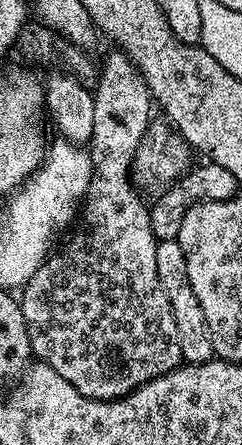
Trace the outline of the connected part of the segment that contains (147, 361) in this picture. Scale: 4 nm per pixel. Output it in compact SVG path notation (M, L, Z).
M113 52L108 54L103 61L101 59L98 86L92 91L94 95L94 118L92 135L88 142L88 152L94 164L94 178L90 180L90 190L86 193L86 200L80 210L80 216L77 218L76 228L69 234L69 237L71 236L70 242L59 253L58 250L51 252L50 256L42 262L41 267L36 271L36 275L32 275L32 279L20 293L20 304L24 323L28 327L31 354L41 364L52 367L52 371L56 371L56 375L64 375L64 379L68 379L68 383L72 383L72 387L76 387L76 391L80 391L80 395L91 397L97 401L115 401L118 397L126 397L144 383L148 383L165 373L170 373L183 364L180 343L176 335L176 319L172 319L170 300L168 295L164 295L164 291L160 287L160 275L156 275L156 247L159 240L152 231L150 210L147 203L142 202L144 200L143 194L132 184L134 153L140 147L140 139L144 139L146 128L150 126L152 120L150 89L146 86L142 72L134 66L134 60L127 53Z

